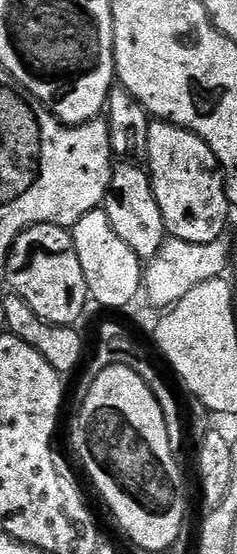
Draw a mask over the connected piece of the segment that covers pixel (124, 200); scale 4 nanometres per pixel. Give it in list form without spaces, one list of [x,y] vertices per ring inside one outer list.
[[[120,160],[112,167],[110,188],[104,197],[102,209],[110,220],[114,232],[126,240],[141,260],[149,260],[162,248],[166,239],[162,208],[158,208],[158,200],[154,200],[152,180],[148,177],[143,165],[127,160]]]

